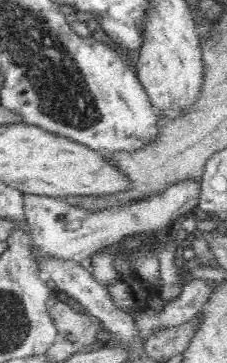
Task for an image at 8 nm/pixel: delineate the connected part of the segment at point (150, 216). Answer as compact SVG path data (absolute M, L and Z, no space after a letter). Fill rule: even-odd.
M184 181L171 186L162 194L148 197L148 200L89 214L82 208L71 206L64 199L23 194L24 213L30 234L30 256L38 265L38 274L46 279L43 268L39 268L42 261L60 259L81 264L82 260L91 258L100 249L110 244L120 244L128 234L164 231L169 227L170 221L199 205L199 195L200 188L196 181Z

